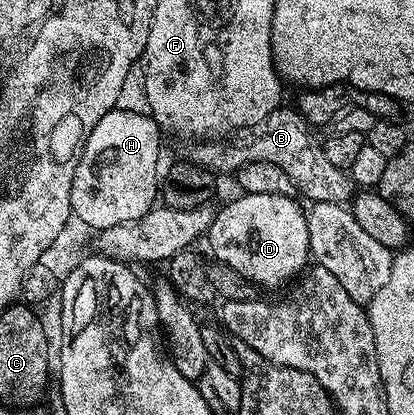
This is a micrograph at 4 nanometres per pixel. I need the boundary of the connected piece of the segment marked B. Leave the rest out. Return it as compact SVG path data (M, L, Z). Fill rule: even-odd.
M279 106L272 114L268 114L268 118L264 118L264 122L256 122L256 126L236 128L225 138L210 138L195 143L198 145L190 152L189 163L207 168L214 174L237 174L241 168L248 166L248 162L272 162L272 166L280 166L280 170L292 178L295 189L299 193L303 192L307 201L345 205L356 192L349 175L343 169L332 166L321 143L310 137L311 129L306 121L293 107L286 107Z

